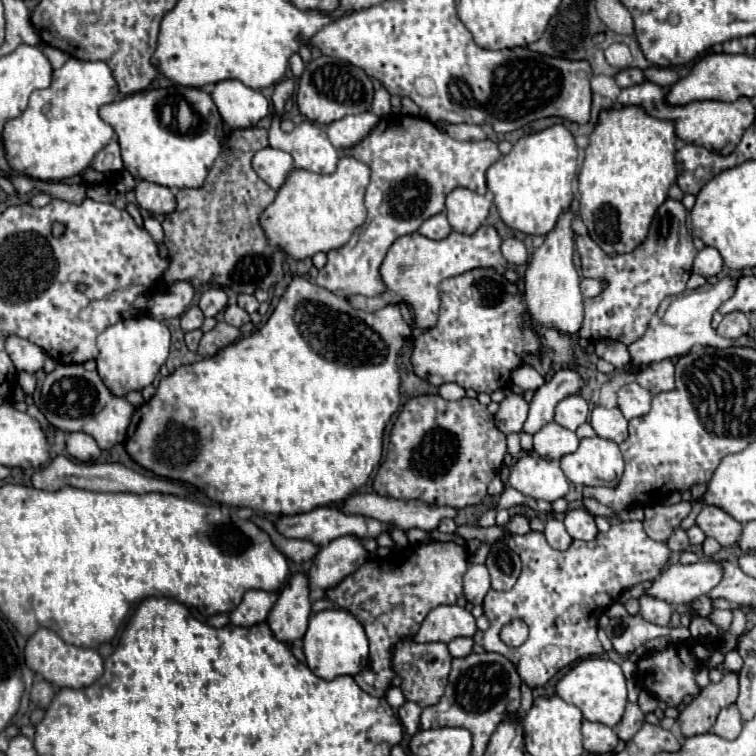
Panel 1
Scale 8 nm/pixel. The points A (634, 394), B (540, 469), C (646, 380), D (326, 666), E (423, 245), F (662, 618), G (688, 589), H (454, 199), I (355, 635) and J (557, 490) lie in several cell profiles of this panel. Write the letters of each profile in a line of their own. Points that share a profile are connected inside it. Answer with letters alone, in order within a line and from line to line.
A
B J
C
D I
E
F
G
H

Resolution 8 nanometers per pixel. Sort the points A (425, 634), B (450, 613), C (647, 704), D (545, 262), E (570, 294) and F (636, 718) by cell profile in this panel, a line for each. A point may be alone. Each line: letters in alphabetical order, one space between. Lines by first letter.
A B
C
D E
F

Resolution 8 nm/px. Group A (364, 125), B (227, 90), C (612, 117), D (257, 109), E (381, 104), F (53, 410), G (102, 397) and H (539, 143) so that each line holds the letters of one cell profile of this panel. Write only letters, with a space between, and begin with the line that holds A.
A
B D
C
E
F G
H

